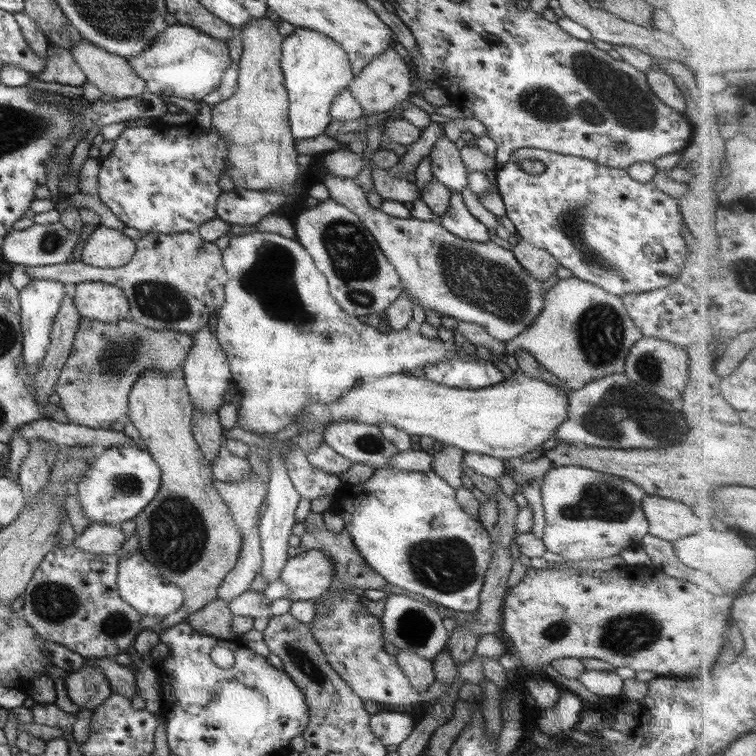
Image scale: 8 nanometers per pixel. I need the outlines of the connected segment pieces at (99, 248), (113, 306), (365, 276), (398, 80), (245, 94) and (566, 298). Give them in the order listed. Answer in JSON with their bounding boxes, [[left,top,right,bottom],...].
[[80,225,136,268],[74,281,130,324],[293,199,404,317],[348,48,413,112],[211,16,308,206],[507,278,643,383]]

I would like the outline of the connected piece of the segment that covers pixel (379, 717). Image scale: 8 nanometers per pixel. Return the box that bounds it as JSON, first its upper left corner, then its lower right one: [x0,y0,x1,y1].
[369,711,414,747]

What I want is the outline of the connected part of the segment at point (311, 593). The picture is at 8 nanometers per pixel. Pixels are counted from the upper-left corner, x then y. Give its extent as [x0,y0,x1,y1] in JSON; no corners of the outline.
[280,550,332,601]

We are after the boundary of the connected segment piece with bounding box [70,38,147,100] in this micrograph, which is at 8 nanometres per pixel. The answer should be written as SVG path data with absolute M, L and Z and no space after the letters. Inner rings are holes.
M86 38L70 50L74 61L86 75L86 80L97 86L103 94L115 99L139 97L147 90L145 80L129 68L126 59L105 52Z

